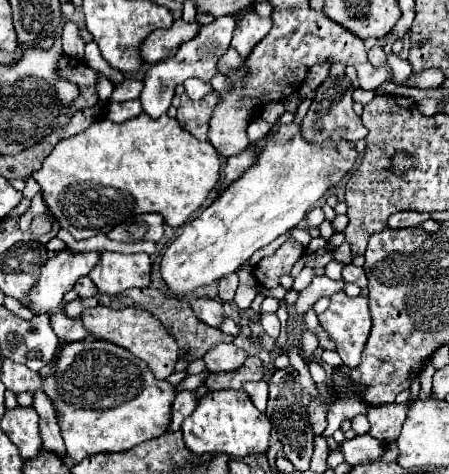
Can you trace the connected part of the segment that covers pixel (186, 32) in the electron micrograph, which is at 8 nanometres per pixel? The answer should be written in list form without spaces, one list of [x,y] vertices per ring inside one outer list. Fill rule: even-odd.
[[[182,18],[174,20],[174,24],[170,28],[158,28],[154,30],[150,36],[146,36],[146,40],[142,42],[142,62],[146,64],[156,64],[162,62],[170,56],[174,56],[178,52],[178,46],[190,38],[194,38],[194,34],[198,34],[200,24],[188,24]]]

